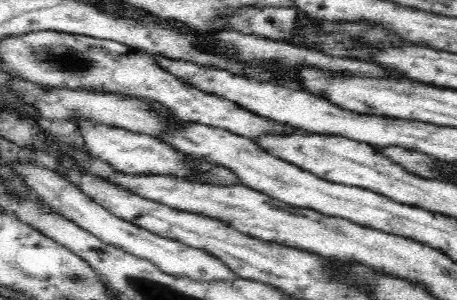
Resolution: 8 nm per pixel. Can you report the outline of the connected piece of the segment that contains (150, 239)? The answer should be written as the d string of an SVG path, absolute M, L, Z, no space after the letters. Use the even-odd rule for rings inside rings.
M17 165L17 171L25 178L25 183L34 193L40 195L53 210L69 221L87 230L101 242L115 246L139 259L151 262L161 272L179 278L187 278L195 282L233 281L238 278L218 257L207 253L204 249L189 247L169 237L155 235L142 227L137 227L85 196L79 188L59 176L55 170L44 169L37 165Z

